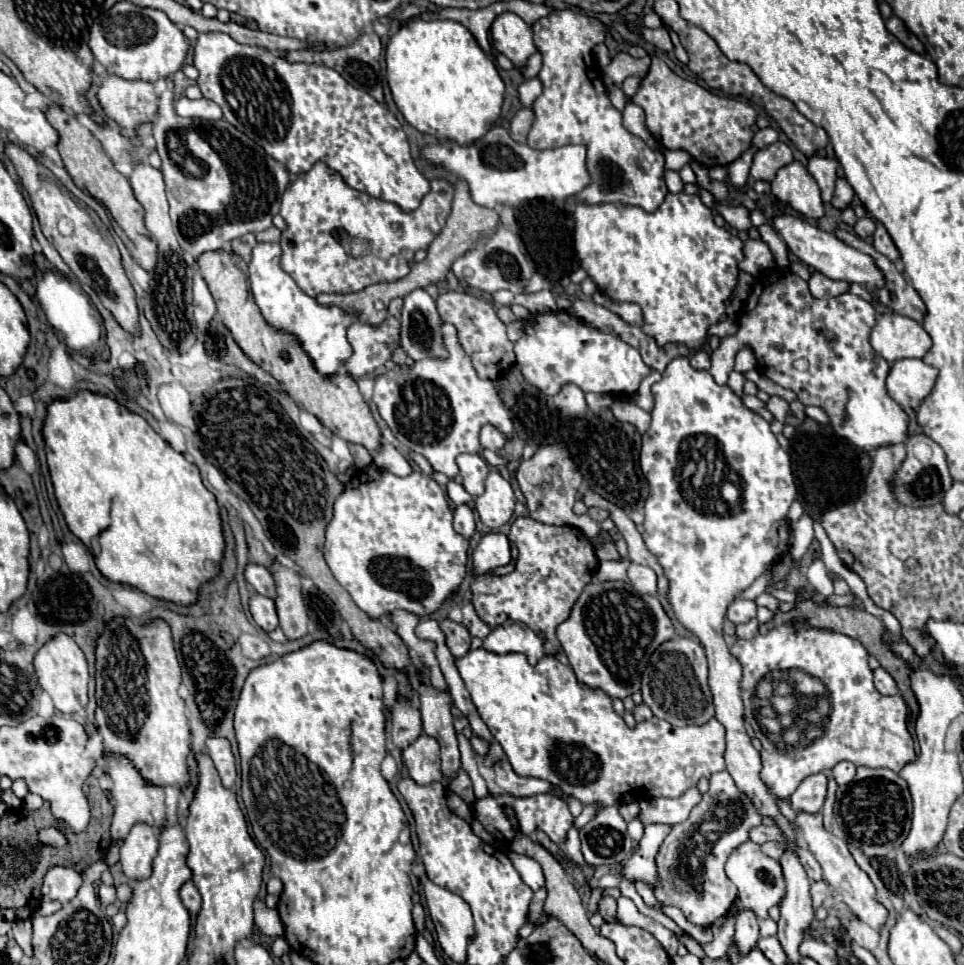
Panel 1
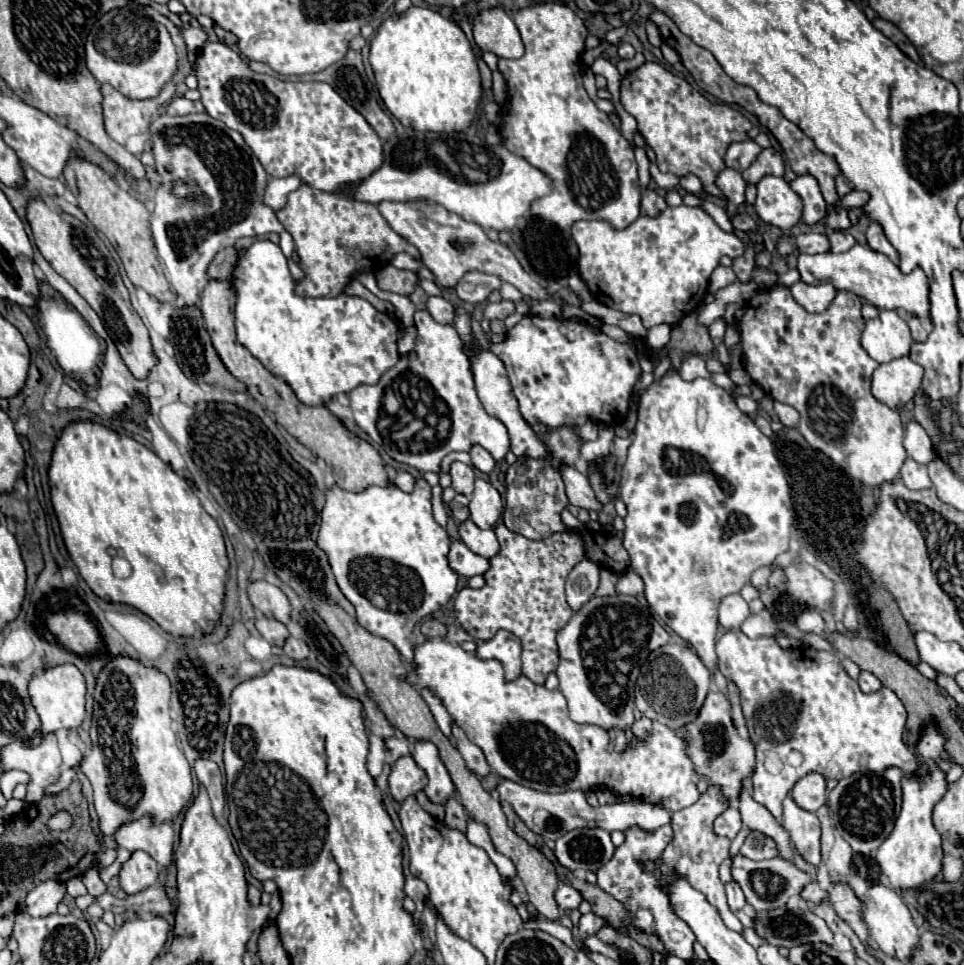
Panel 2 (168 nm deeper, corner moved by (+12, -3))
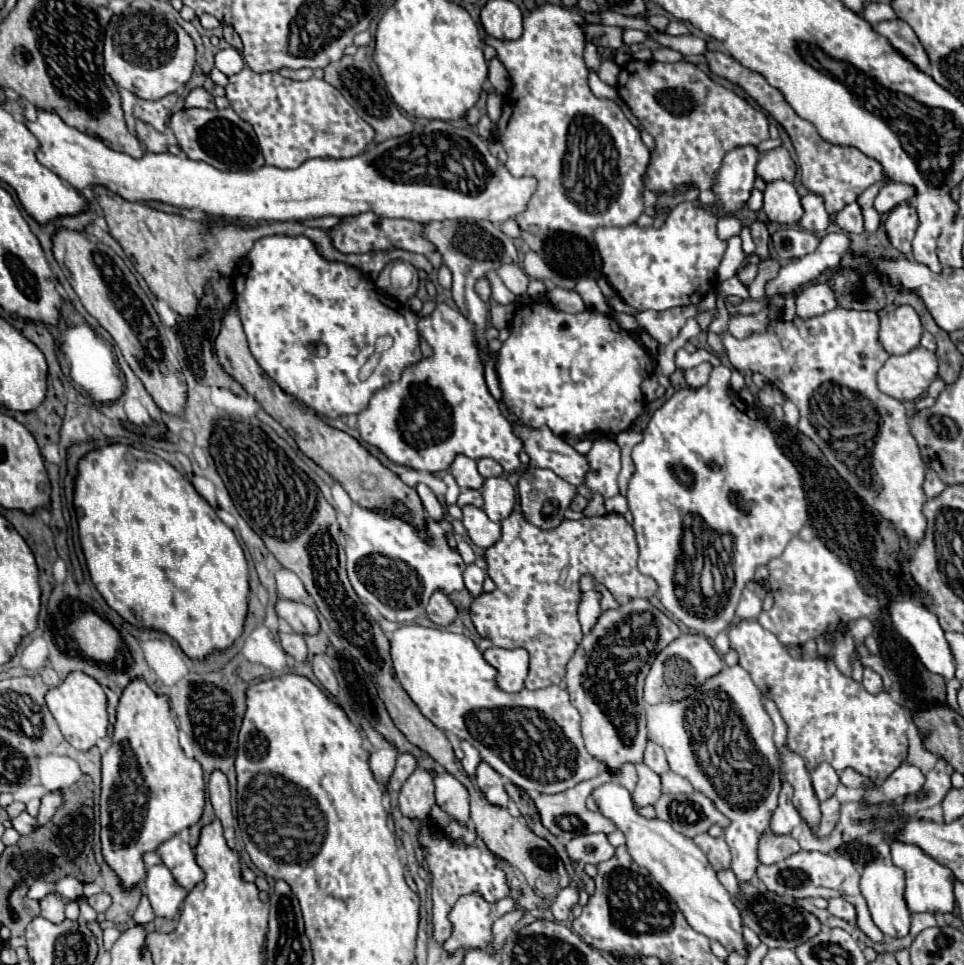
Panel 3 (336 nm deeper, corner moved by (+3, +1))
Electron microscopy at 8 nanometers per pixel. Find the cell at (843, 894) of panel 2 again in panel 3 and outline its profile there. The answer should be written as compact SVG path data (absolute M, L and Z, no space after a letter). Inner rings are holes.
M799 851L791 855L789 859L773 865L759 865L757 867L759 879L765 883L765 887L777 895L791 895L793 899L805 899L805 897L823 897L823 899L833 899L841 897L855 905L857 909L857 927L871 937L877 943L883 943L883 933L877 929L873 923L869 909L865 905L865 899L861 897L859 891L859 871L855 869L853 861L843 855L827 855L819 851Z

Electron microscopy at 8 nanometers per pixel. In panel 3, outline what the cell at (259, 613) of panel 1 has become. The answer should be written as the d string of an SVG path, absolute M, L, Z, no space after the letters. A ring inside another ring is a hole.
M279 633L281 635L281 645L287 655L295 657L297 663L307 661L307 645L303 635L289 635L289 633Z

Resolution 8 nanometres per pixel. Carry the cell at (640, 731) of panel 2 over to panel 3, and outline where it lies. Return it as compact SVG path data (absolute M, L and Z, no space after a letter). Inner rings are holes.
M649 741L647 743L647 749L645 749L645 765L649 767L649 769L653 769L655 773L665 773L665 771L669 771L669 765L667 765L667 759L665 759L665 753L663 753L663 749L659 747L659 745L655 745L653 741Z

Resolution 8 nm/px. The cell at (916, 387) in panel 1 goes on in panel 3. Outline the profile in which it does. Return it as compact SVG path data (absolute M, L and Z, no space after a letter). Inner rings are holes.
M917 347L907 355L891 355L877 373L879 389L899 401L919 399L937 375L935 353Z

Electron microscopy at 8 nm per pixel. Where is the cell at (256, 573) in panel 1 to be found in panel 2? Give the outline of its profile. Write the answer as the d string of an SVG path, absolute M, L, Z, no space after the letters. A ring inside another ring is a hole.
M250 581L246 593L256 611L264 613L266 617L278 619L284 625L290 621L290 603L276 585L270 585L266 581Z

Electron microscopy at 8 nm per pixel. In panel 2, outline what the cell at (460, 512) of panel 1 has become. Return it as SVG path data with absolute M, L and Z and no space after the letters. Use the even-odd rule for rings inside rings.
M460 539L450 541L450 553L448 553L450 567L464 577L472 575L484 575L488 571L488 559L474 555Z

